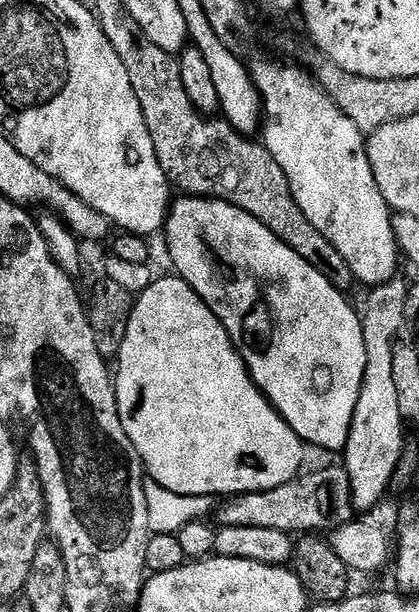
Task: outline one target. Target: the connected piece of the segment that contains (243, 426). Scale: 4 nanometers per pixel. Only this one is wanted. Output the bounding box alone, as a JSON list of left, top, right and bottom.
[114,275,306,498]

